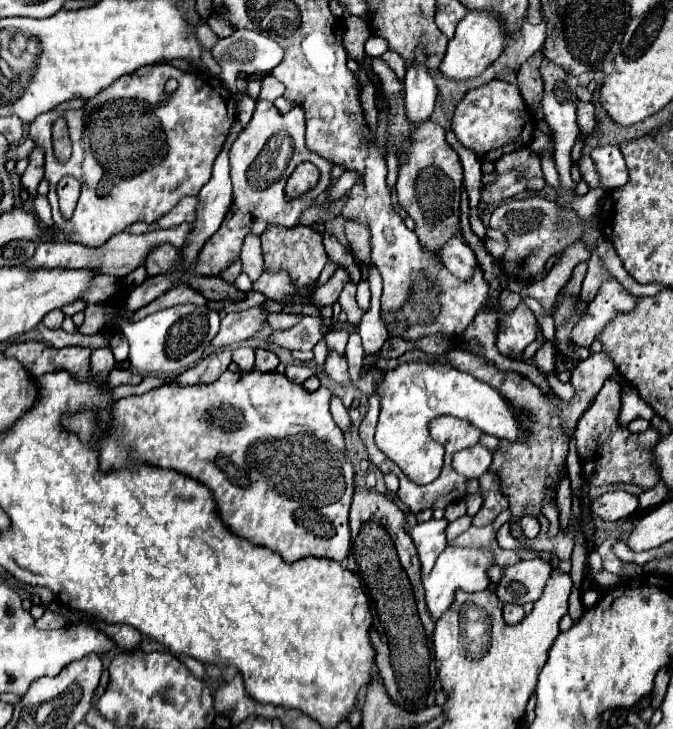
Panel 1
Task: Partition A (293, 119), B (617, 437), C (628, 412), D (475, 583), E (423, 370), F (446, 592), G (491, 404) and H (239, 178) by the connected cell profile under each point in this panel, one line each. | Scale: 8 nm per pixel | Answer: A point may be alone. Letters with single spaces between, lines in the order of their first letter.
A H
B
C
D F
E G

